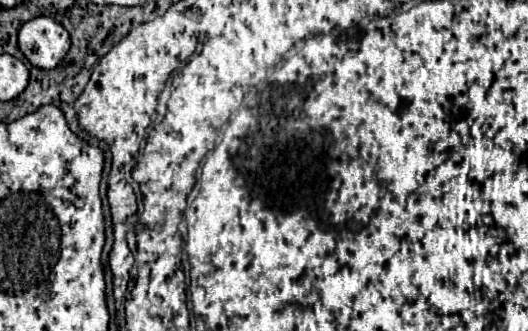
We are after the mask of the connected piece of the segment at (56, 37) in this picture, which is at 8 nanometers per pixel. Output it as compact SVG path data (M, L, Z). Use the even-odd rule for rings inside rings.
M40 16L22 24L18 32L18 48L32 66L50 70L56 68L70 50L70 36L54 18Z

